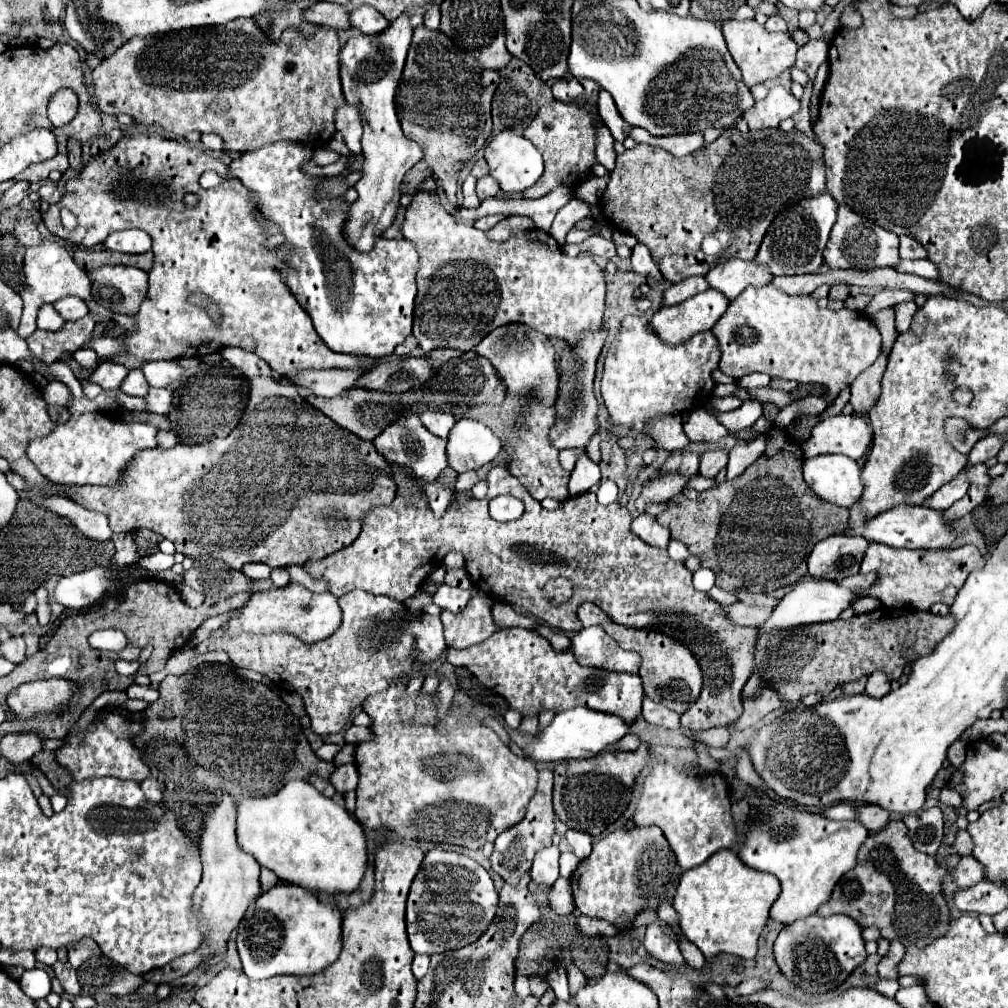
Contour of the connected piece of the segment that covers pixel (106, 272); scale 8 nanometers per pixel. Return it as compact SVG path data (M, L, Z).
M103 265L89 271L89 275L93 281L91 295L97 303L125 315L135 315L139 311L139 305L147 295L145 271L125 265Z

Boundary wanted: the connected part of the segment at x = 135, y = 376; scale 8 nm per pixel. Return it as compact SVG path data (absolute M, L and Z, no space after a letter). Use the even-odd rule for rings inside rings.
M133 369L133 371L125 377L125 381L121 383L121 391L123 391L125 395L131 395L131 397L147 397L147 393L149 393L149 383L147 383L143 371L141 371L141 369Z

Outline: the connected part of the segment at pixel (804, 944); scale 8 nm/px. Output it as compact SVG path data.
M811 915L807 919L785 925L775 939L773 951L783 975L809 993L825 993L835 989L867 957L861 927L849 915L833 915L829 919Z

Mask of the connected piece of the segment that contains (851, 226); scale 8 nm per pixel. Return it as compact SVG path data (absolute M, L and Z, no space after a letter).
M839 205L837 221L831 229L829 243L823 251L825 263L831 269L873 269L873 267L893 267L899 261L899 237L891 231L881 229L877 223L867 221L863 215L849 211L847 205Z

